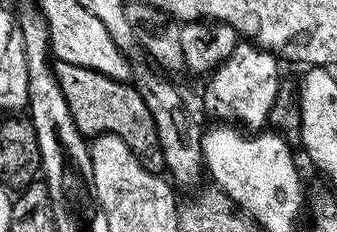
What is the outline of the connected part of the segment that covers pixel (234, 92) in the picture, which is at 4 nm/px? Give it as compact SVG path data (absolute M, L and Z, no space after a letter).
M249 41L238 42L227 61L221 63L208 78L210 80L203 91L204 111L221 123L243 123L241 125L248 130L262 130L281 86L279 66L277 57L269 51Z

